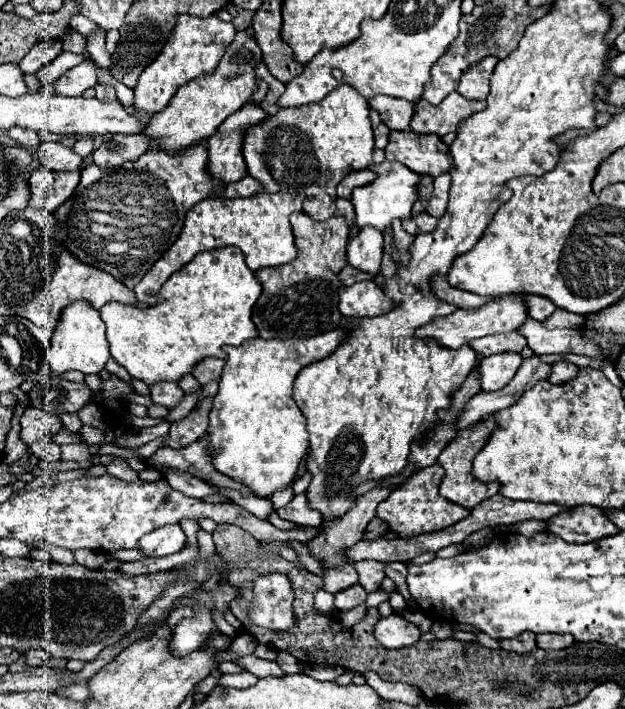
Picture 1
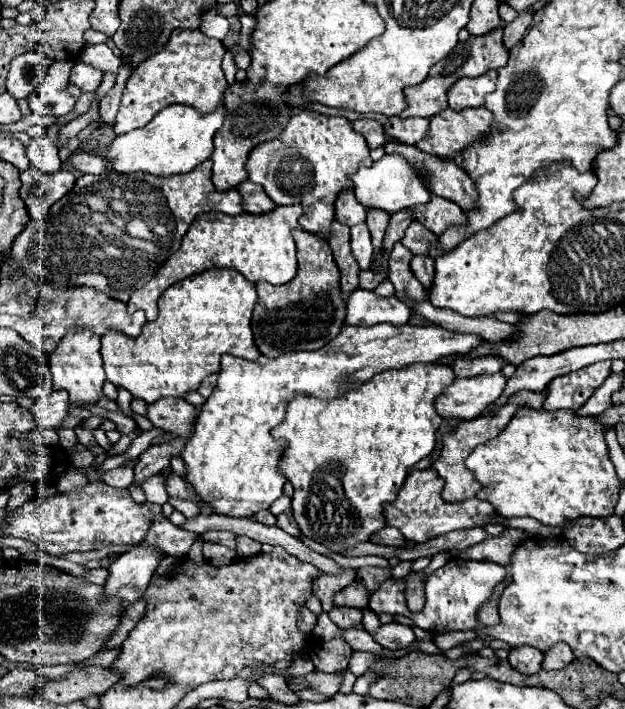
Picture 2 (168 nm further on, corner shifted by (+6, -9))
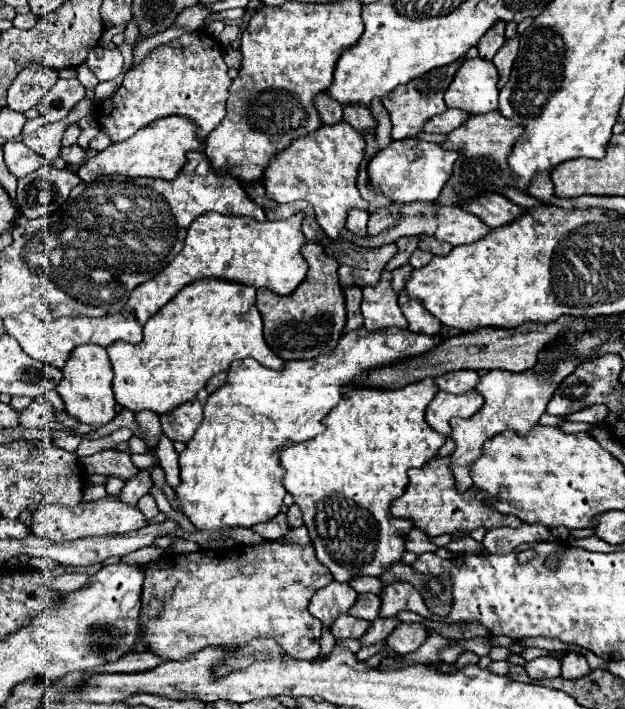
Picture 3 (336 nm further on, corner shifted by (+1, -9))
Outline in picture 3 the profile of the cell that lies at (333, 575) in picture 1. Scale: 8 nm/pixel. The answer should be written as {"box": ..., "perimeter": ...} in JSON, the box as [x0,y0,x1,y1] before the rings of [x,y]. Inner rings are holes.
{"box":[350,594,380,620],"perimeter":[[[358,594],[358,600],[354,602],[354,608],[350,608],[350,616],[364,618],[364,620],[376,620],[380,608],[380,598],[376,594]]]}

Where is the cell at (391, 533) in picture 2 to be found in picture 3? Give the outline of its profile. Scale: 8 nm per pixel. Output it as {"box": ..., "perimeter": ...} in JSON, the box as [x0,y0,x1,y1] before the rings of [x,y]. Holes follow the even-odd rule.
{"box":[404,528,436,554],"perimeter":[[[412,528],[412,530],[408,532],[408,538],[406,538],[404,546],[406,546],[408,552],[414,552],[414,554],[434,552],[434,550],[436,550],[436,546],[430,542],[430,538],[428,538],[422,530],[418,530],[418,528]]]}

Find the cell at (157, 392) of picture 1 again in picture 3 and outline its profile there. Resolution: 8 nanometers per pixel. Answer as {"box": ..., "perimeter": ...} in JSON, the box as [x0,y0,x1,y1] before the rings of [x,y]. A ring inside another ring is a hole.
{"box":[160,400,202,442],"perimeter":[[[198,400],[180,404],[172,412],[162,414],[160,422],[162,422],[162,432],[170,440],[188,442],[194,436],[196,428],[202,424],[202,404]]]}

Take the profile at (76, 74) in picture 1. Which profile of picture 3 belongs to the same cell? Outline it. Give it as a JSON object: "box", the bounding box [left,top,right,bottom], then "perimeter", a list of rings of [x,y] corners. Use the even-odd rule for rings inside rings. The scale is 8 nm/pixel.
{"box":[86,46,124,82],"perimeter":[[[96,46],[88,54],[86,64],[100,82],[106,82],[106,80],[112,80],[120,74],[124,60],[122,60],[122,54],[118,52],[118,48],[100,48],[100,46]]]}

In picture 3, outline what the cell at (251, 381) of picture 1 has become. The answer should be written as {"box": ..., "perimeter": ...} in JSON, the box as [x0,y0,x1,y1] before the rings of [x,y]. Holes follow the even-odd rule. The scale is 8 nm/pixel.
{"box":[176,328,442,530],"perimeter":[[[358,328],[358,330],[350,330],[346,332],[338,346],[330,352],[330,354],[322,354],[320,358],[312,358],[312,360],[294,360],[294,362],[284,362],[284,368],[280,370],[270,370],[264,368],[262,364],[258,364],[254,358],[244,358],[244,360],[234,360],[234,364],[228,368],[228,382],[218,388],[214,394],[208,396],[208,402],[204,406],[204,420],[200,424],[200,428],[196,430],[194,438],[186,444],[186,450],[180,452],[180,486],[176,488],[176,498],[180,502],[180,508],[184,510],[184,514],[190,518],[190,522],[198,528],[198,530],[218,530],[222,526],[254,526],[258,522],[268,522],[270,518],[274,518],[280,512],[282,500],[286,496],[286,488],[282,486],[282,476],[284,470],[280,468],[280,450],[290,444],[290,442],[300,442],[306,438],[312,438],[316,434],[320,434],[324,430],[322,420],[324,416],[340,402],[342,398],[342,390],[350,384],[354,384],[356,380],[360,380],[362,374],[372,372],[372,368],[382,368],[382,364],[394,364],[394,360],[402,360],[402,356],[418,356],[418,352],[426,352],[426,348],[434,348],[434,344],[438,344],[442,336],[426,336],[426,334],[416,334],[410,330],[400,330],[400,328],[384,328],[378,332],[368,332],[366,328]]]}

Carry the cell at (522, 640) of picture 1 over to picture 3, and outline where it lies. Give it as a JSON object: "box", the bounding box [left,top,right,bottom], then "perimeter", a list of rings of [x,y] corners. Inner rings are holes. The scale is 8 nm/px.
{"box":[524,656,560,680],"perimeter":[[[542,656],[542,658],[536,658],[532,662],[526,662],[524,670],[534,680],[556,678],[556,676],[560,676],[560,660],[554,656]]]}

